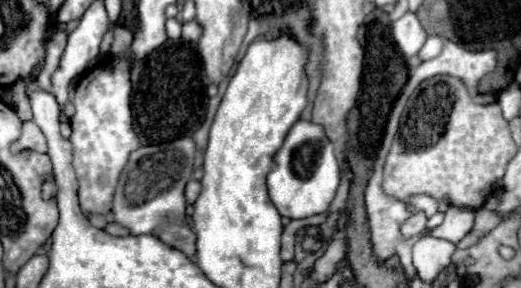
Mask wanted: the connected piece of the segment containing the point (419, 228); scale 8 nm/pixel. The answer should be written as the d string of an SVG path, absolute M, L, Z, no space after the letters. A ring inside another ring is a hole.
M415 213L413 217L409 217L409 221L403 225L401 231L405 237L413 237L413 235L419 235L425 231L425 223L427 223L425 213Z

